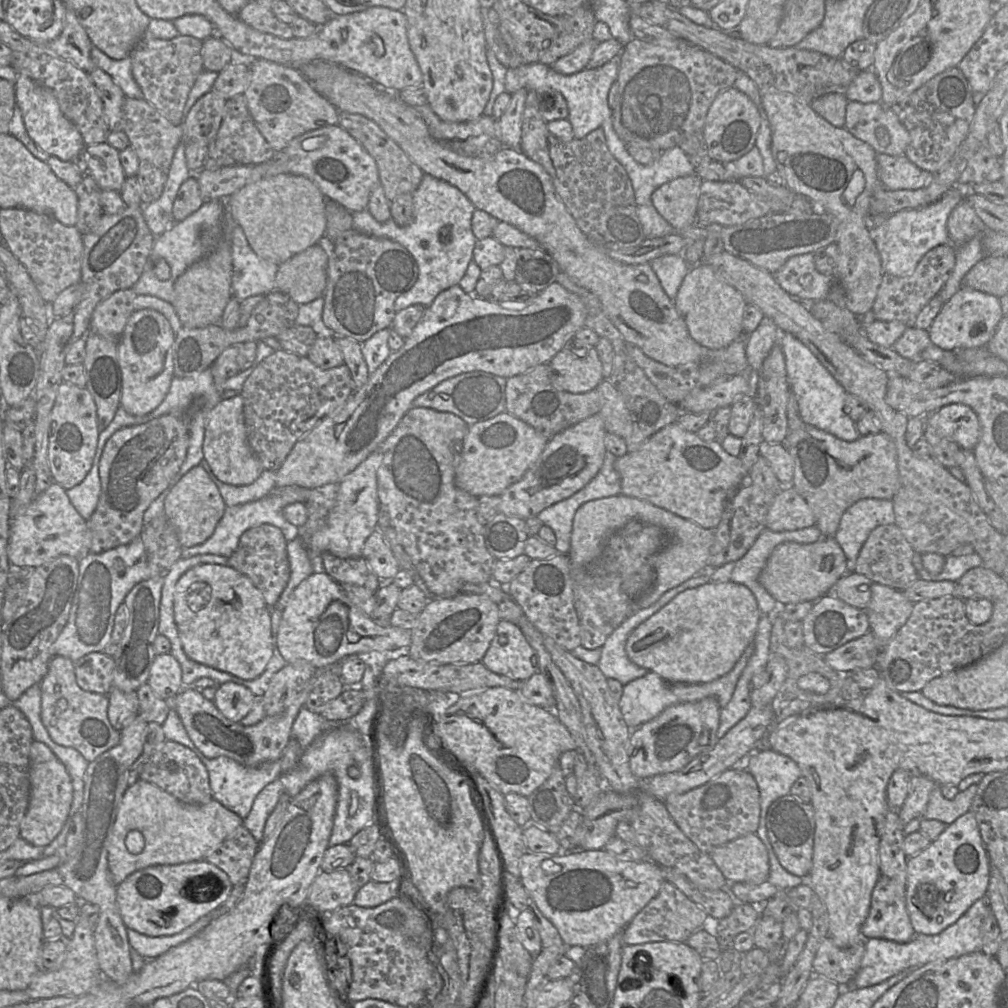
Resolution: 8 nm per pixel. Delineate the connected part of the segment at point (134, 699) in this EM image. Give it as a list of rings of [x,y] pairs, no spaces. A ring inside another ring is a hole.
[[[112,687],[108,693],[108,700],[109,722],[119,732],[139,715],[140,705],[136,691],[123,692]]]

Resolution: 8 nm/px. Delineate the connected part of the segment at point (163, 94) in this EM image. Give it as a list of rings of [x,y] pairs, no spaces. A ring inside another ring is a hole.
[[[181,34],[169,40],[145,39],[143,36],[129,55],[132,75],[143,92],[144,100],[173,124],[182,124],[183,110],[189,93],[199,75],[205,70],[202,58],[204,41]]]

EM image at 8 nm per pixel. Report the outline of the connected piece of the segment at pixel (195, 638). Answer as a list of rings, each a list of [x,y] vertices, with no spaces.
[[[201,564],[183,574],[174,591],[174,620],[183,651],[202,665],[253,680],[272,657],[270,608],[251,580],[232,567]]]

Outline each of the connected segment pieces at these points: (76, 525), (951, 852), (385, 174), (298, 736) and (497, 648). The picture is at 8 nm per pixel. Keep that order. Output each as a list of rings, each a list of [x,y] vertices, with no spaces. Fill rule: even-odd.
[[[55,482],[42,494],[35,497],[22,515],[11,521],[7,556],[12,565],[37,568],[62,555],[80,559],[86,554],[91,554],[89,553],[87,521],[73,507],[66,494],[66,490]]]
[[[969,810],[949,824],[924,850],[907,859],[906,901],[914,904],[915,913],[910,913],[908,908],[907,911],[915,933],[937,935],[954,924],[977,900],[986,897],[989,877],[990,861],[975,816]],[[926,890],[939,892],[939,900],[934,903],[933,896],[931,896],[931,906],[922,908],[920,898],[924,897]]]
[[[346,111],[339,112],[338,124],[374,158],[378,168],[380,185],[383,187],[385,196],[390,202],[402,194],[414,193],[417,190],[422,182],[424,172],[379,125],[363,115]]]
[[[303,707],[296,716],[291,729],[291,738],[297,740],[302,749],[309,745],[320,735],[339,726],[340,722],[330,722],[320,714],[309,711]]]
[[[505,619],[499,622],[482,663],[491,672],[516,681],[540,673],[535,650],[519,626]]]

